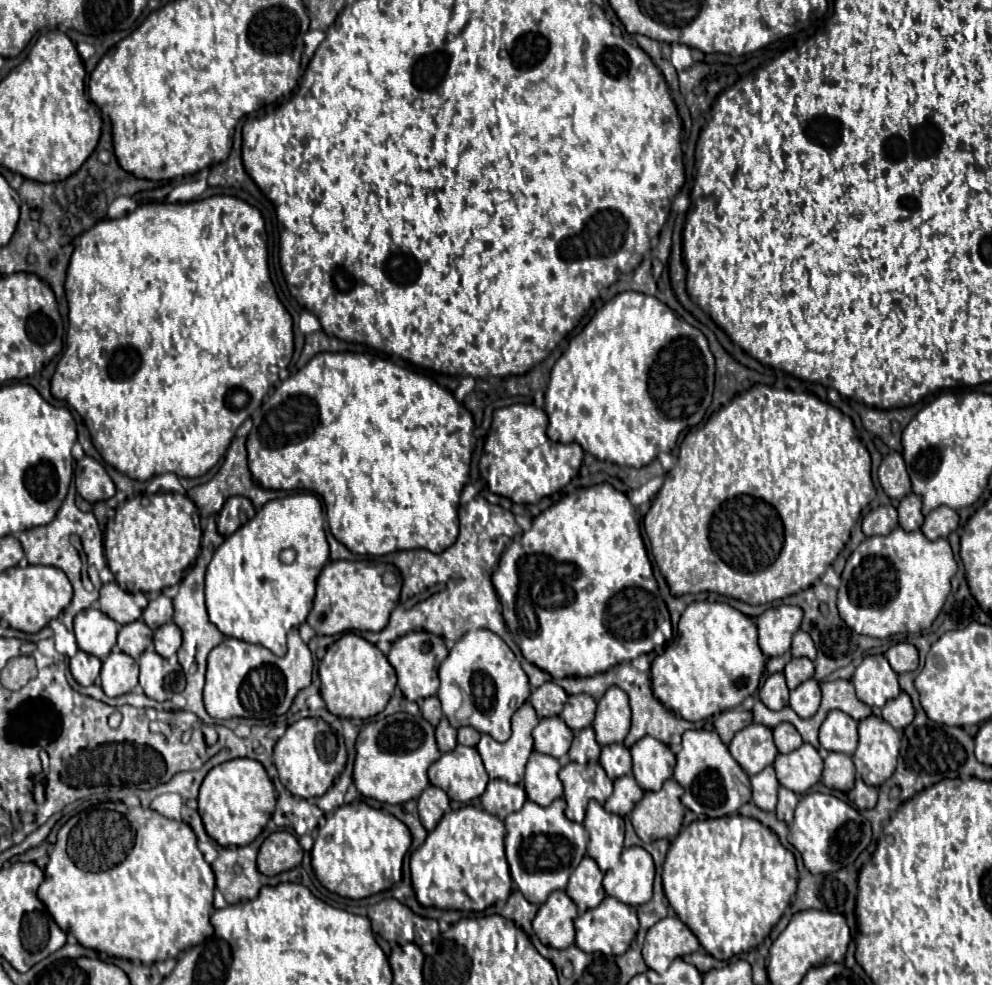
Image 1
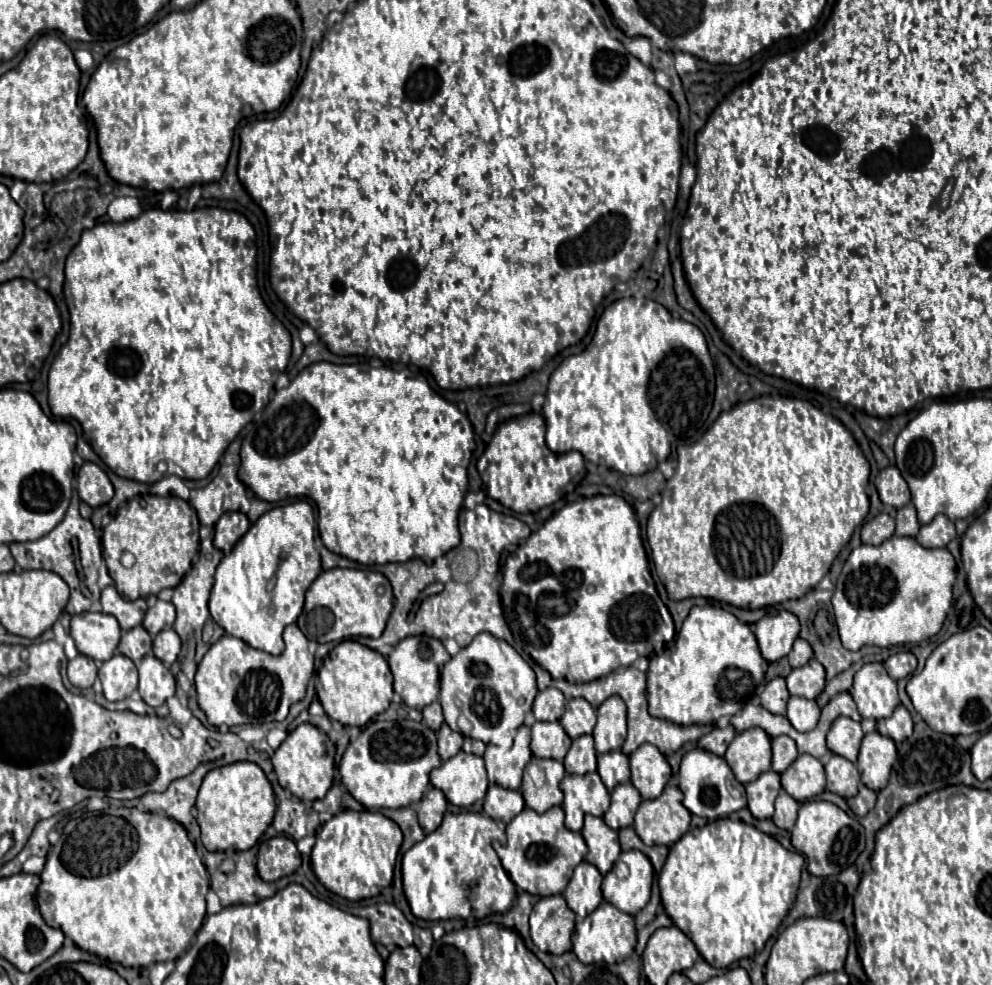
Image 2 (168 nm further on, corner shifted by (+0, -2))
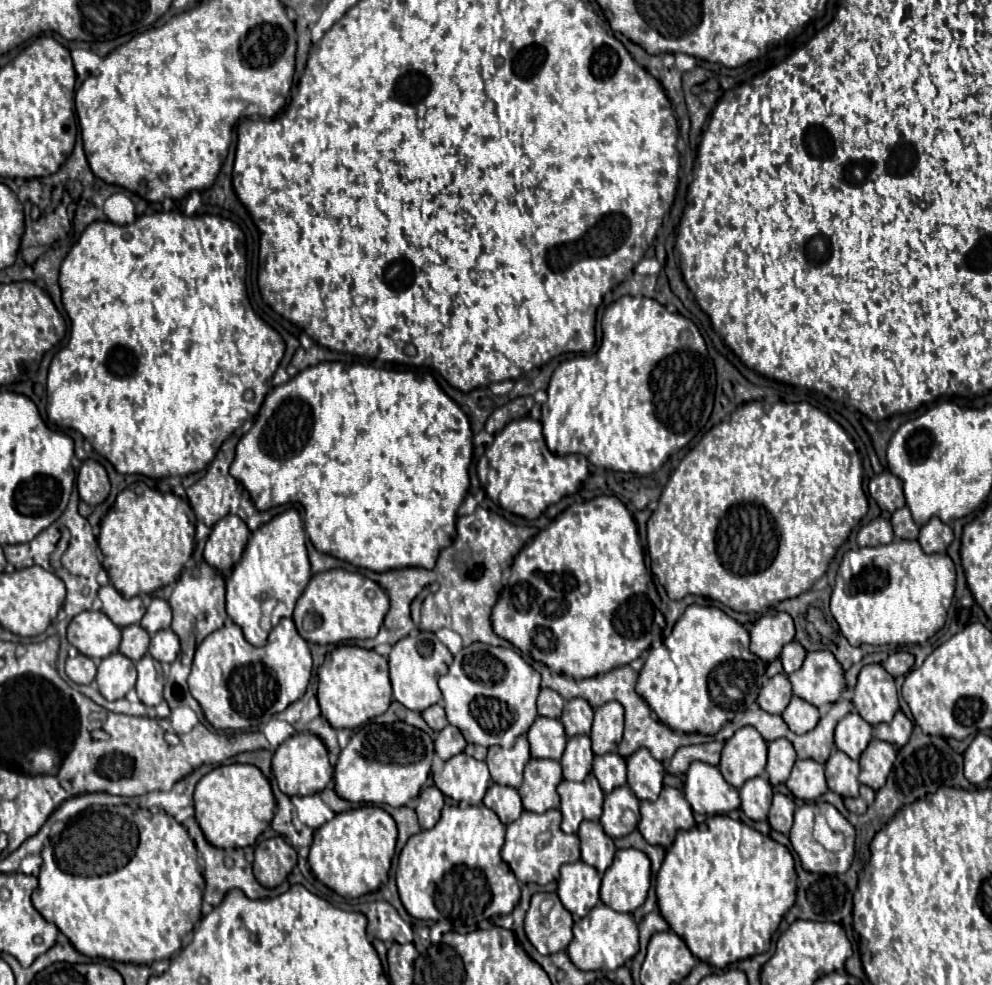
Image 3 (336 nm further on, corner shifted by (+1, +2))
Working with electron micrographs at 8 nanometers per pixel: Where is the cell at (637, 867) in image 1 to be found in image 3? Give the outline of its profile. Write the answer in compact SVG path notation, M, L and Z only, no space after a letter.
M635 848L617 850L600 887L600 900L617 912L639 908L651 886L651 862Z

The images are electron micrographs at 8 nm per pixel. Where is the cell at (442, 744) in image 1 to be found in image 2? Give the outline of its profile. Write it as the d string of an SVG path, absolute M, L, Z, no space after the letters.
M442 724L442 728L438 730L438 754L440 758L446 762L448 758L456 756L462 748L462 734L450 730L448 724Z

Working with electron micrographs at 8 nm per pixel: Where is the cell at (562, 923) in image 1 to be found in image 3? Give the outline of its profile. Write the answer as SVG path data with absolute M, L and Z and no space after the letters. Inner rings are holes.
M535 894L531 898L531 908L527 910L527 916L525 916L525 932L529 942L541 954L555 954L565 950L573 938L571 926L573 926L571 912L561 904L557 894ZM545 898L555 900L555 906L547 914L547 918L539 910L539 904Z

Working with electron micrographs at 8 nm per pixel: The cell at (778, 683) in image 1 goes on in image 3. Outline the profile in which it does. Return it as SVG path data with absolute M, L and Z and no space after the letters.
M775 674L773 678L769 678L769 682L761 688L757 704L771 714L781 714L789 700L791 700L791 684L787 680L785 674Z

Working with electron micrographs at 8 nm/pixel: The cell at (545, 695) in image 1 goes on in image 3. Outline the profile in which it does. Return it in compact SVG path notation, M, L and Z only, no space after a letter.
M543 688L537 698L537 712L547 718L559 718L565 700L551 688Z

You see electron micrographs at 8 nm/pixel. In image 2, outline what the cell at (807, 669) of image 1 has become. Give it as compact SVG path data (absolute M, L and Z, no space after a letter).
M812 658L808 664L794 668L786 678L786 682L788 682L788 692L792 696L814 700L822 694L826 686L826 670L816 658Z

